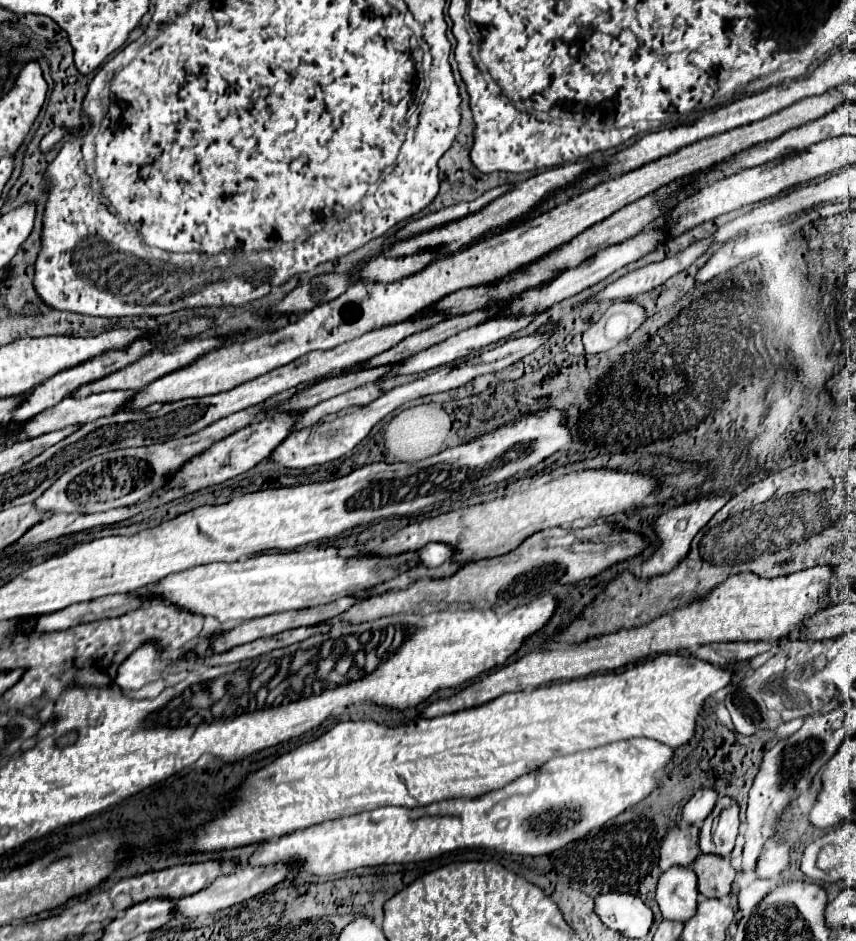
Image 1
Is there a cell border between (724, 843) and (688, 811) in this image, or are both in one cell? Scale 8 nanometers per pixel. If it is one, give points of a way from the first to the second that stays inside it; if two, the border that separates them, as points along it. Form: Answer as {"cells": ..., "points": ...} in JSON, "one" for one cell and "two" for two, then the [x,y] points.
{"cells":"two","points":[[700,827],[702,827],[703,822],[707,819],[707,816],[710,816],[711,812],[715,809],[718,797]]}

